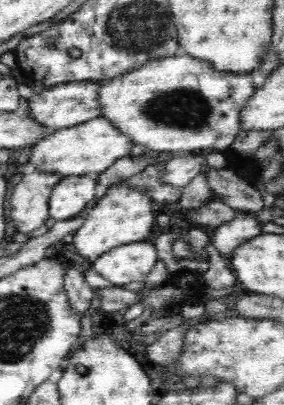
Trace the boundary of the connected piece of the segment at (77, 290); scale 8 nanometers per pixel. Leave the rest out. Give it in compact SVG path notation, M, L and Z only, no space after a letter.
M70 266L65 269L65 292L67 292L67 298L71 302L71 310L83 317L89 311L92 300L97 297L96 291L87 283L84 273L79 271L81 268L77 270L77 267Z

